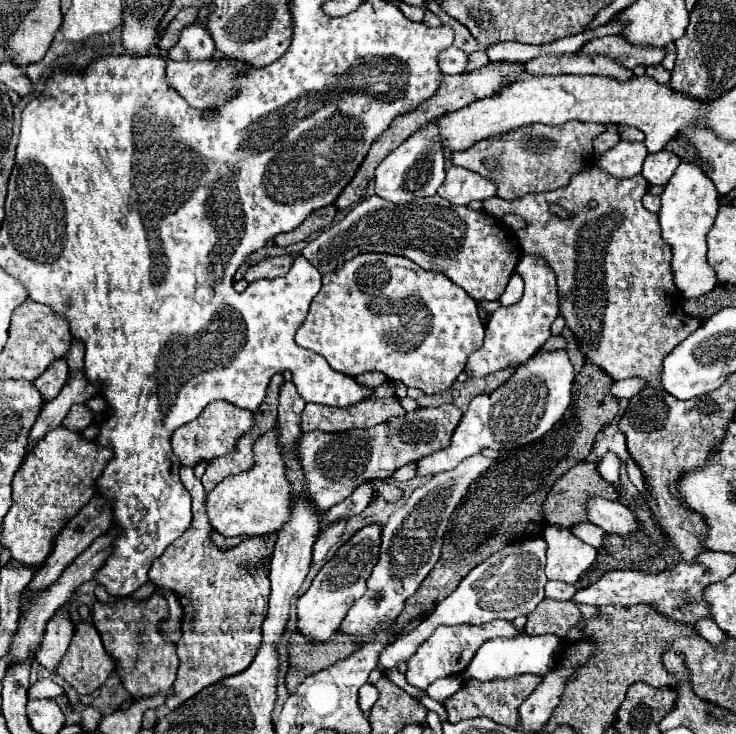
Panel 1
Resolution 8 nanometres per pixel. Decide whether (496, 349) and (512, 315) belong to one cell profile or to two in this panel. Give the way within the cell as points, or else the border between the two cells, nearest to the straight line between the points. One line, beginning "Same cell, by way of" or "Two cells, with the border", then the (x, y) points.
Same cell, by way of (497, 340)

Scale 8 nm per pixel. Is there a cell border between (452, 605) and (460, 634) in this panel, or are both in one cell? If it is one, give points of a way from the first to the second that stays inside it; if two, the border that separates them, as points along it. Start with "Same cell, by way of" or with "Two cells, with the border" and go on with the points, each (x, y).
Two cells, with the border (407, 663), (426, 642), (426, 639), (432, 635), (434, 629), (440, 625), (479, 625), (496, 619), (511, 621)

